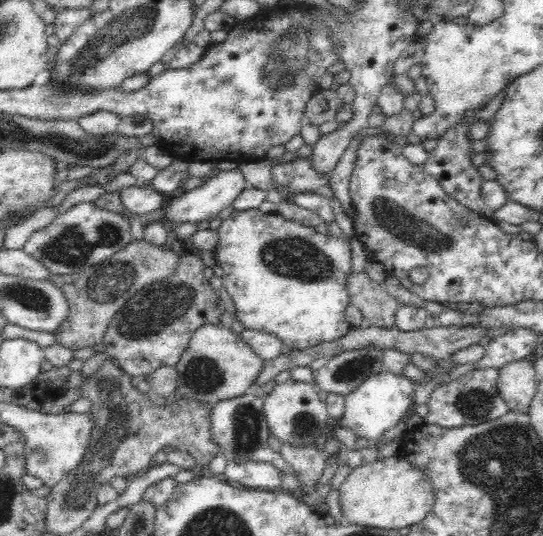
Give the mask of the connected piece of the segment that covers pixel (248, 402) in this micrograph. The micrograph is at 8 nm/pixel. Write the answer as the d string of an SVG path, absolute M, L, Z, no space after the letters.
M250 390L239 395L239 397L222 399L212 406L213 408L210 413L211 434L215 438L218 447L221 447L225 459L267 461L272 463L281 472L296 477L294 469L280 452L275 452L269 448L267 439L270 430L265 415L263 395Z

